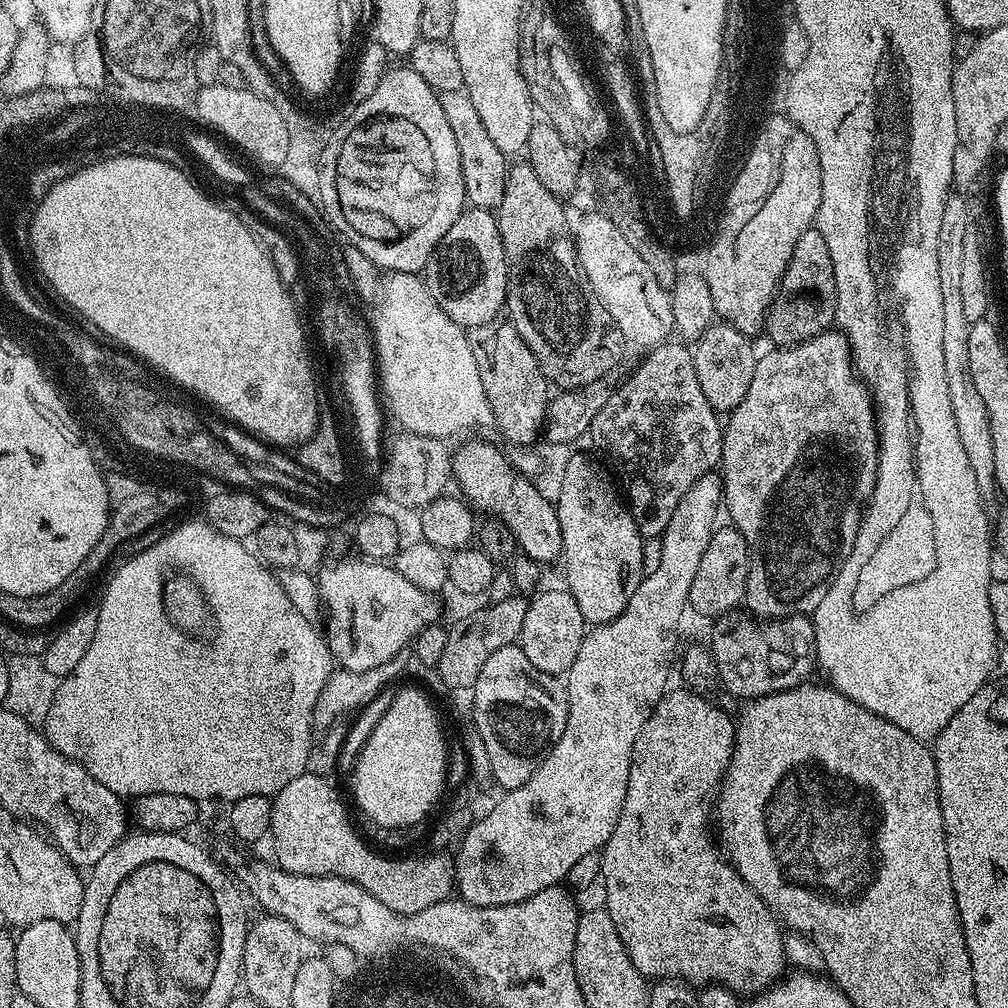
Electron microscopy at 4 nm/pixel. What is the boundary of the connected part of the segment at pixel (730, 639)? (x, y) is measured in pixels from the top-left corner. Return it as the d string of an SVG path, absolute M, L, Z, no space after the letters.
M733 615L725 619L720 629L712 636L710 653L715 664L715 675L724 683L724 688L732 696L737 696L740 702L751 702L759 696L769 696L787 688L796 688L805 683L813 671L817 671L816 643L814 642L814 626L807 615L787 616L784 620L761 622L747 615Z

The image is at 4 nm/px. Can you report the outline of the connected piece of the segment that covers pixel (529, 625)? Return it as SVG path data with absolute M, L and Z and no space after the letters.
M567 589L535 593L528 603L526 619L520 631L519 644L534 666L543 673L565 675L577 657L578 648L586 631L586 623Z

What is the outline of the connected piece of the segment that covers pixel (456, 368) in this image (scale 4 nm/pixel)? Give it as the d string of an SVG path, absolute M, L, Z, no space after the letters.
M394 272L387 275L382 282L380 297L375 301L375 306L370 317L370 334L372 337L373 350L375 352L375 361L377 369L378 388L387 408L391 412L393 418L399 423L398 426L410 433L422 434L428 437L438 437L445 440L451 439L450 436L456 436L464 432L472 432L468 434L488 434L484 432L492 432L495 429L493 422L493 410L486 401L485 390L482 387L482 380L479 377L477 363L474 362L473 351L470 350L467 331L460 325L453 322L446 313L441 310L428 292L423 279L413 272Z

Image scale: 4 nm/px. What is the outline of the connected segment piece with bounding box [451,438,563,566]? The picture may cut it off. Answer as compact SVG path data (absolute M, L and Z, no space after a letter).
M472 438L469 444L464 444L460 449L451 453L451 479L454 484L460 487L459 495L466 501L468 507L477 513L485 512L485 517L491 518L493 521L502 523L508 527L510 534L514 534L516 539L516 547L521 553L528 555L541 566L557 563L561 559L563 550L562 529L559 525L558 514L556 513L555 503L551 499L549 501L538 489L535 488L533 481L524 475L516 472L505 453L494 445L487 444L487 439Z

